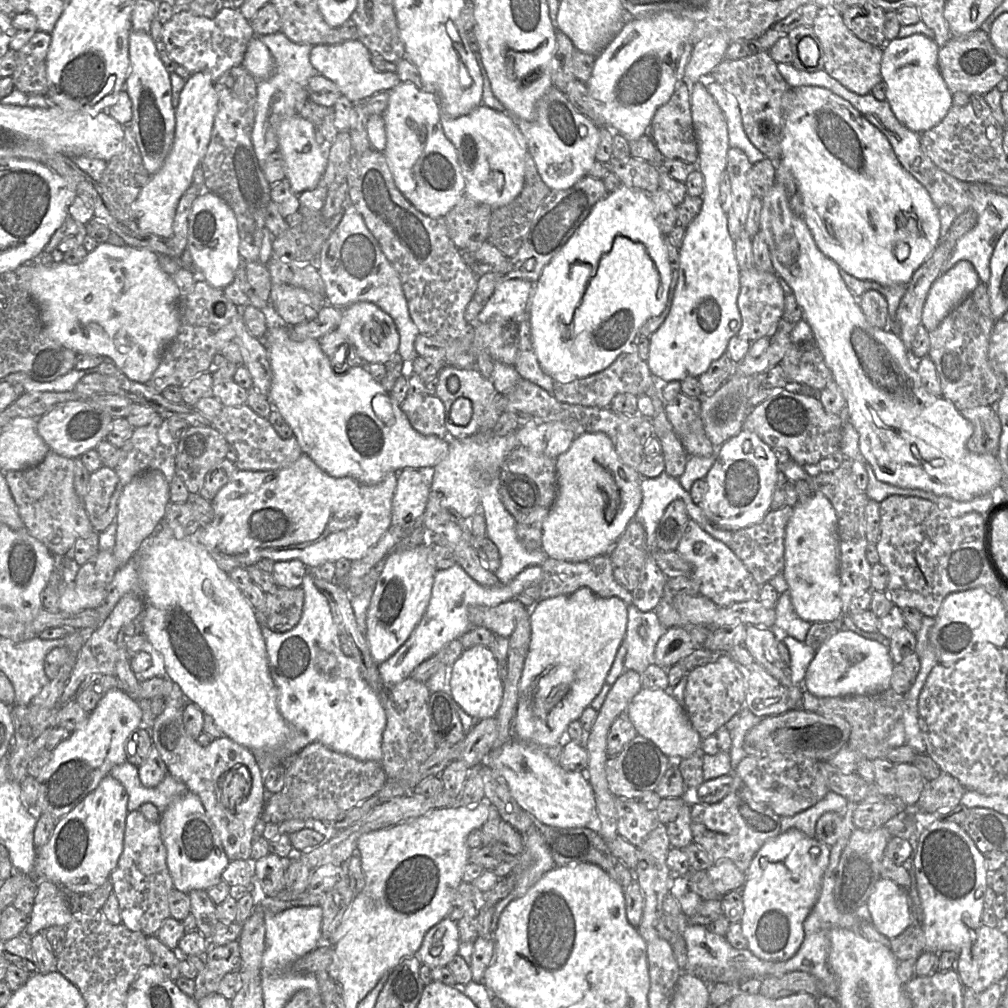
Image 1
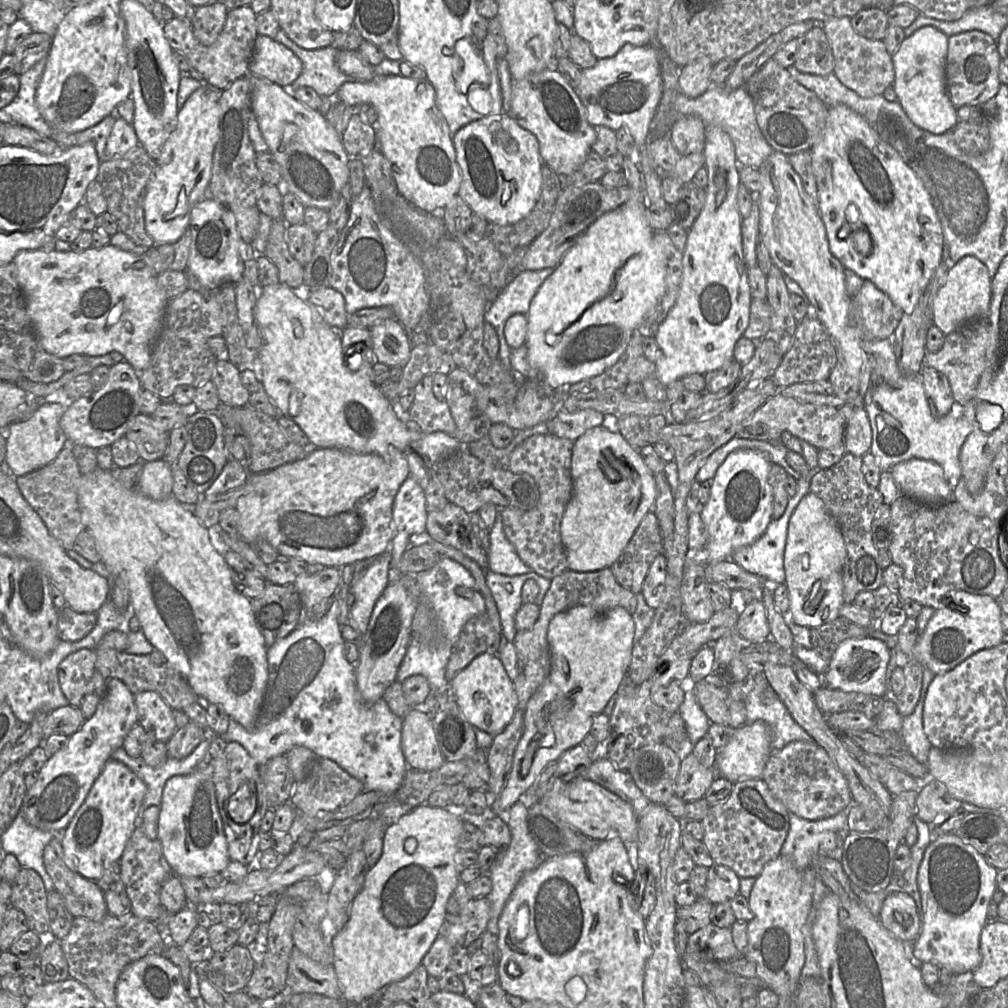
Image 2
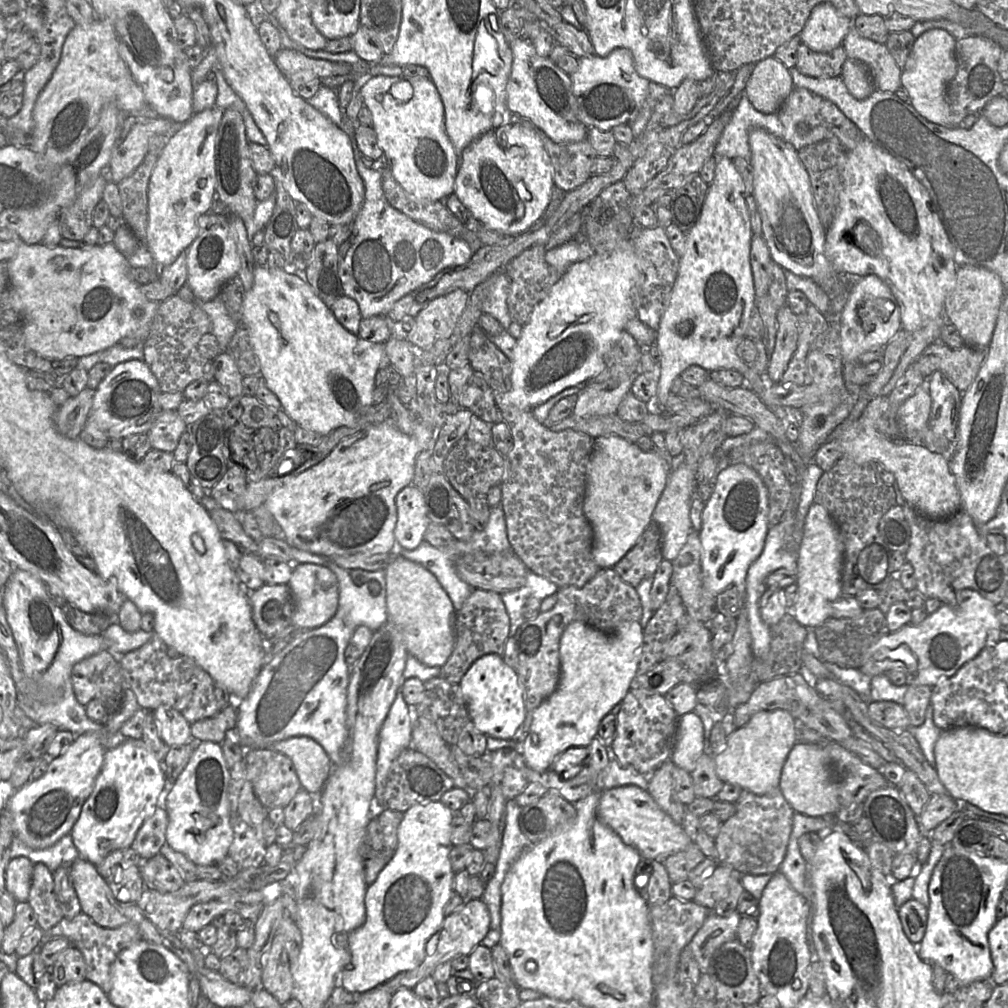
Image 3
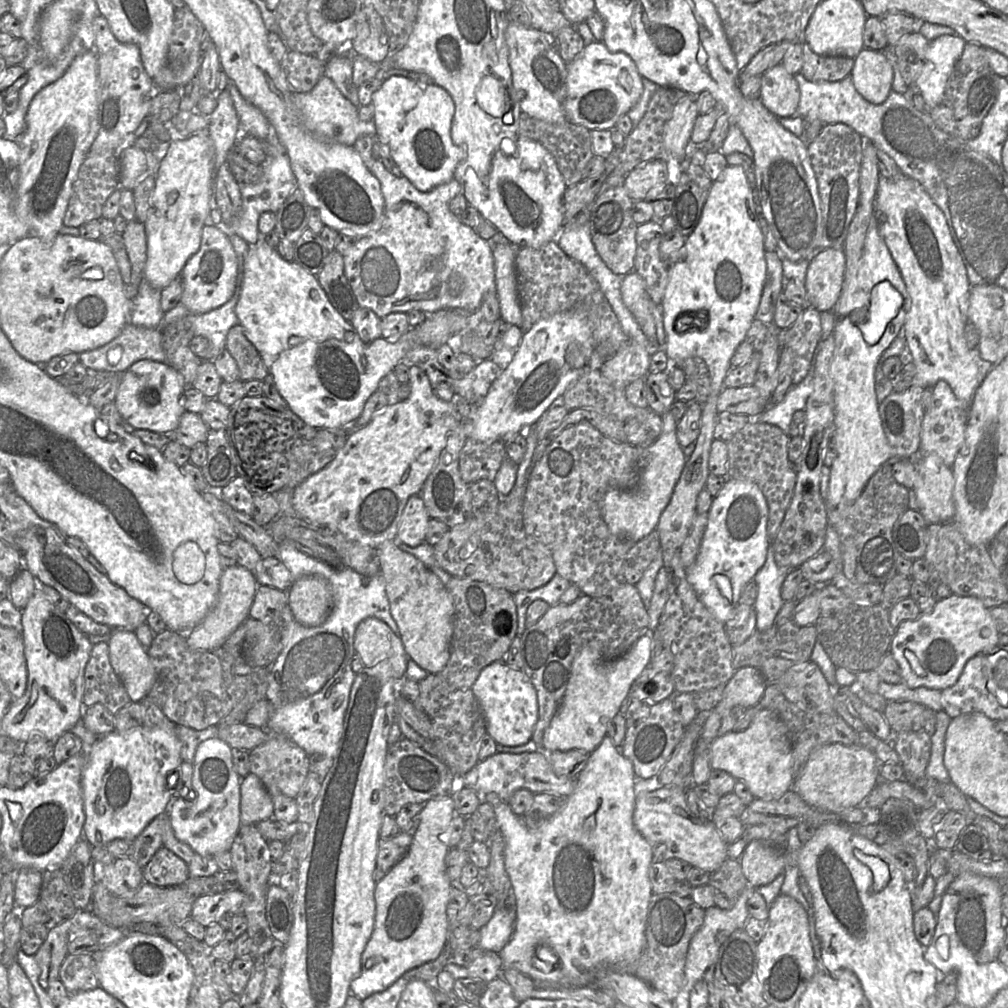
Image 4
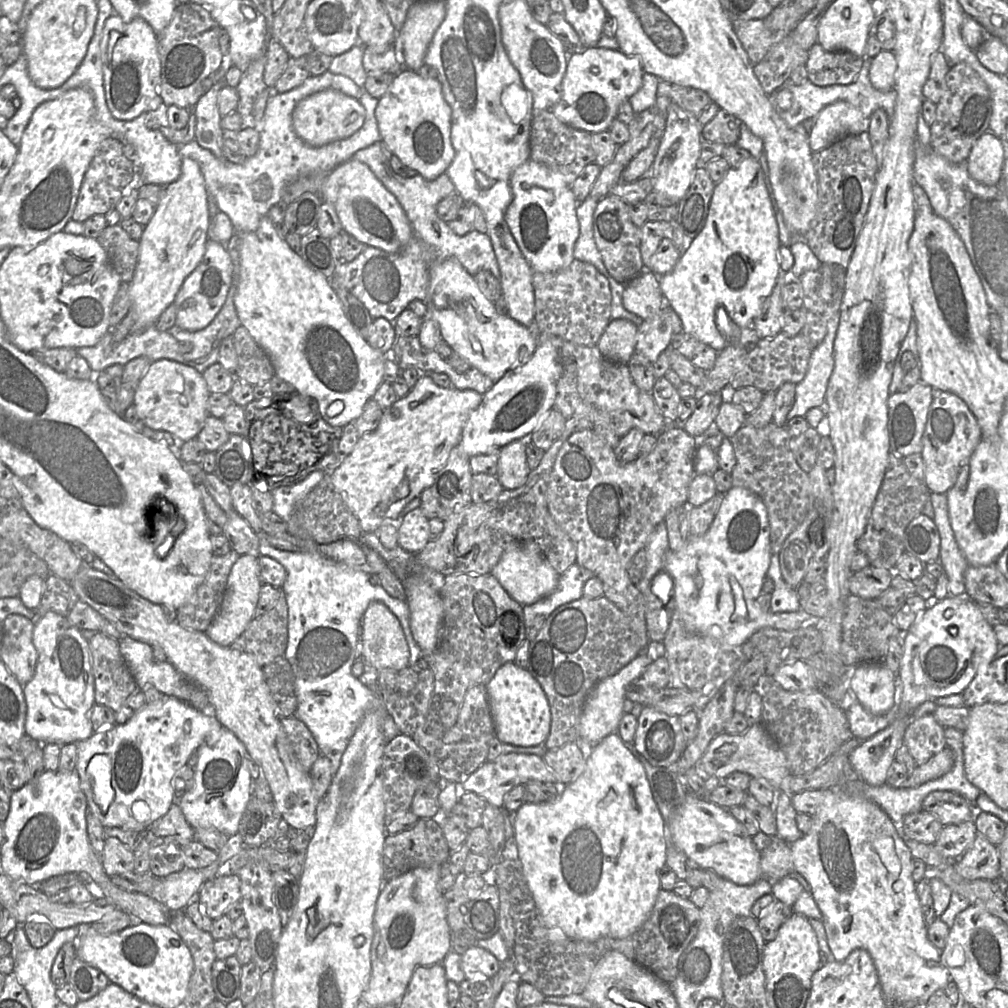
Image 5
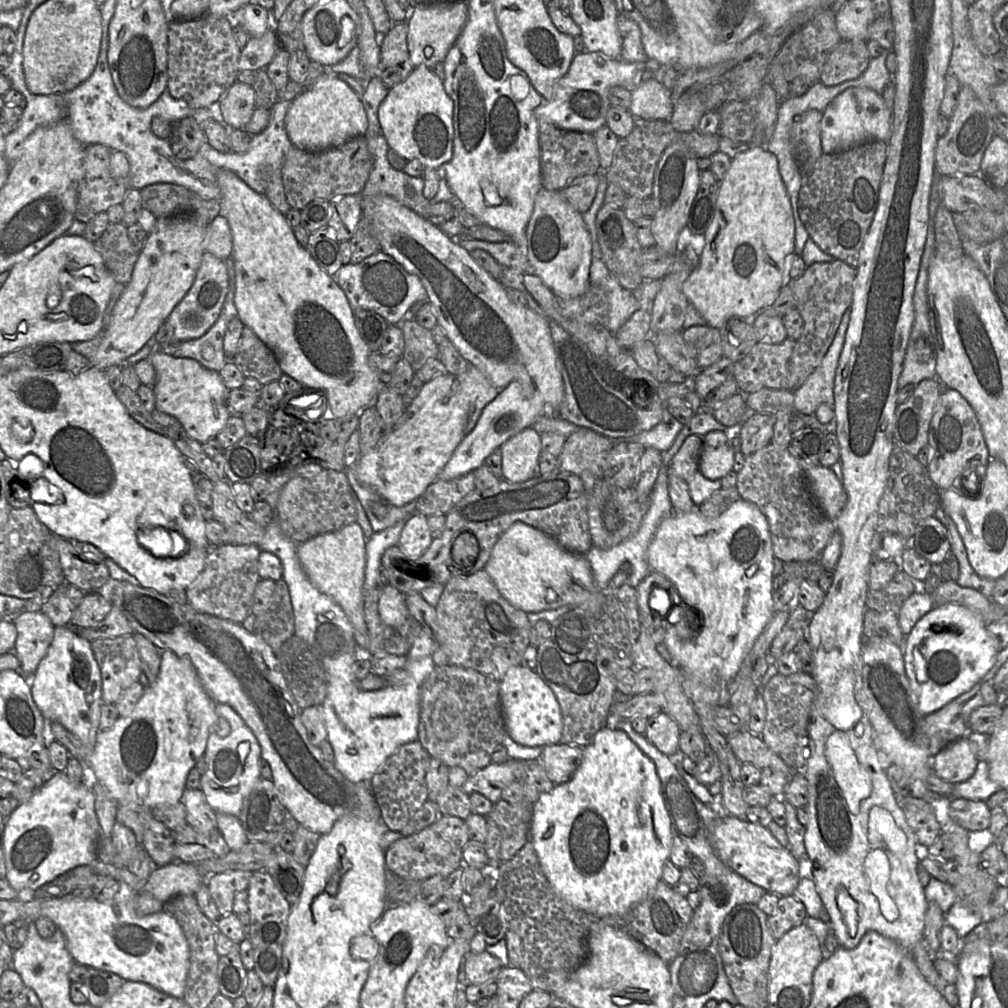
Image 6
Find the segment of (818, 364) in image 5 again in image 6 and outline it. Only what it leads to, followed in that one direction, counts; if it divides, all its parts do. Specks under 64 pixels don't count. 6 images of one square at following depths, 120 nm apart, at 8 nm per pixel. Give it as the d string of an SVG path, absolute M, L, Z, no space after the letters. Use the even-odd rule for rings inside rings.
M850 307L844 312L835 338L819 366L794 393L795 413L815 415L820 404L833 407L834 380L850 322Z

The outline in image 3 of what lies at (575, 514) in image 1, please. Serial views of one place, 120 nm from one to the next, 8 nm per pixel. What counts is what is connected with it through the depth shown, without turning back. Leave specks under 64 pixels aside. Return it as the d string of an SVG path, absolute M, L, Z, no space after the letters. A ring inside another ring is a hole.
M618 436L594 438L593 450L587 466L583 512L593 529L592 555L600 568L613 568L635 546L653 520L653 511L666 487L670 472L667 461L657 453L642 451L636 443Z

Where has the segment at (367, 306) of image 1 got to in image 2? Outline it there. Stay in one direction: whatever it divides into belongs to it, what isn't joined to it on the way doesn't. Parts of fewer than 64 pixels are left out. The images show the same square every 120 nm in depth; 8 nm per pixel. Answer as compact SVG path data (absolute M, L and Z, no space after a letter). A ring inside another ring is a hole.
M389 318L370 328L375 359L389 367L407 364L413 347L401 323Z

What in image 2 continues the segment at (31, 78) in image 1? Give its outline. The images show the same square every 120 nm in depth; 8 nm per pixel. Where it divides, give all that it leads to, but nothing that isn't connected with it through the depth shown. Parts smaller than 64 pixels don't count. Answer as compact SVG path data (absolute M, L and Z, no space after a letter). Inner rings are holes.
M31 33L13 52L15 58L14 74L20 76L29 70L42 57L47 56L51 39L45 33Z

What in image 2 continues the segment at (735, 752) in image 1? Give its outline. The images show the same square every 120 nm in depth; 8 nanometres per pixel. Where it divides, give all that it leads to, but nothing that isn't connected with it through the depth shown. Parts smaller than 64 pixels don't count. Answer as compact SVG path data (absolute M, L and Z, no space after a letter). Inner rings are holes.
M763 670L751 679L751 690L745 699L745 707L745 724L762 720L768 725L772 752L785 748L792 741L815 741L793 719Z

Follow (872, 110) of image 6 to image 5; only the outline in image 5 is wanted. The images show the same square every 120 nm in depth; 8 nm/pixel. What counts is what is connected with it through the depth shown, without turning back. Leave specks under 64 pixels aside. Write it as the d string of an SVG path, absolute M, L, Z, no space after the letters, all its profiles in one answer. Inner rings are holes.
M836 101L826 106L818 115L808 135L810 149L822 150L838 139L868 132L870 117L846 101Z

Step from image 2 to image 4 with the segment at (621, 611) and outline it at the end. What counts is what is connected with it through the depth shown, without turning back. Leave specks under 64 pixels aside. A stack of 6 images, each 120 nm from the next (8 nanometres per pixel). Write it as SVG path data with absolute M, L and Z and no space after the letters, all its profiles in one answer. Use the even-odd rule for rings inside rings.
M650 633L640 637L626 654L615 660L601 659L594 647L581 647L573 660L559 709L544 731L540 749L546 753L569 750L593 752L607 736L609 723L619 713L633 682L650 665L652 658Z

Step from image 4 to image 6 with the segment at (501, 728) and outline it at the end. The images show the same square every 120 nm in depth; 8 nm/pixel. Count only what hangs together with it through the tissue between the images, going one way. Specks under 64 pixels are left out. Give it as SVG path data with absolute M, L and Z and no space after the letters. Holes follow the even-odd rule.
M520 665L510 667L499 683L499 693L506 732L516 743L527 747L561 743L563 719L559 702L534 670Z

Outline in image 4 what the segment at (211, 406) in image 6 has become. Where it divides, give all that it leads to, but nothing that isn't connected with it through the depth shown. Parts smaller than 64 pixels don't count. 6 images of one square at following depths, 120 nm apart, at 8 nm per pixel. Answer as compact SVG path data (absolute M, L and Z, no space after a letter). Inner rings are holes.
M140 360L123 373L114 404L123 421L134 429L162 433L171 439L171 434L177 429L185 412L180 397L186 388L182 375L167 363Z

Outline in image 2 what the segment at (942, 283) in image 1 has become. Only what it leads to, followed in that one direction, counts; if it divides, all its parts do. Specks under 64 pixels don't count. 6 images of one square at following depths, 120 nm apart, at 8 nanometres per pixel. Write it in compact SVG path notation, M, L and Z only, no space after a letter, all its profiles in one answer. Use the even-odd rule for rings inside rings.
M973 256L961 258L948 270L945 284L933 301L932 323L945 336L976 319L987 319L991 304L991 282L987 267Z

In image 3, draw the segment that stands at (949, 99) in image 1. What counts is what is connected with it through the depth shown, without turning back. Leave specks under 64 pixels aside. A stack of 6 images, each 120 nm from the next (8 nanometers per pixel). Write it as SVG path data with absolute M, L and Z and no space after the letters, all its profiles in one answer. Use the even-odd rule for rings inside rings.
M929 29L916 38L911 53L901 74L902 88L909 94L909 103L929 122L945 127L957 127L953 124L950 106L947 100L947 87L956 73L956 39L946 30Z

